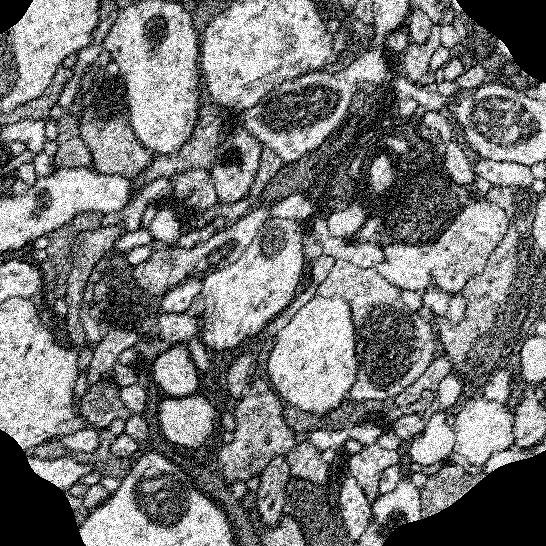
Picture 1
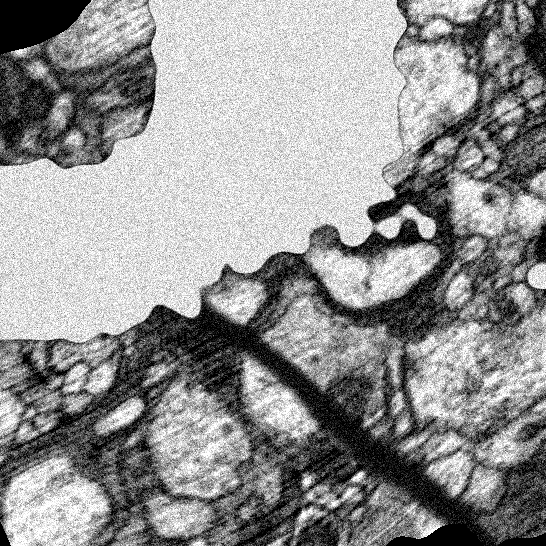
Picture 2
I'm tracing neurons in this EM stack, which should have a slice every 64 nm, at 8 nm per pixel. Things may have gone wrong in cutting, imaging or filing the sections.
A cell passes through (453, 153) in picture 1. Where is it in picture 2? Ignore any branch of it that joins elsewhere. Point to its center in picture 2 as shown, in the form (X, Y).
(460, 291)

